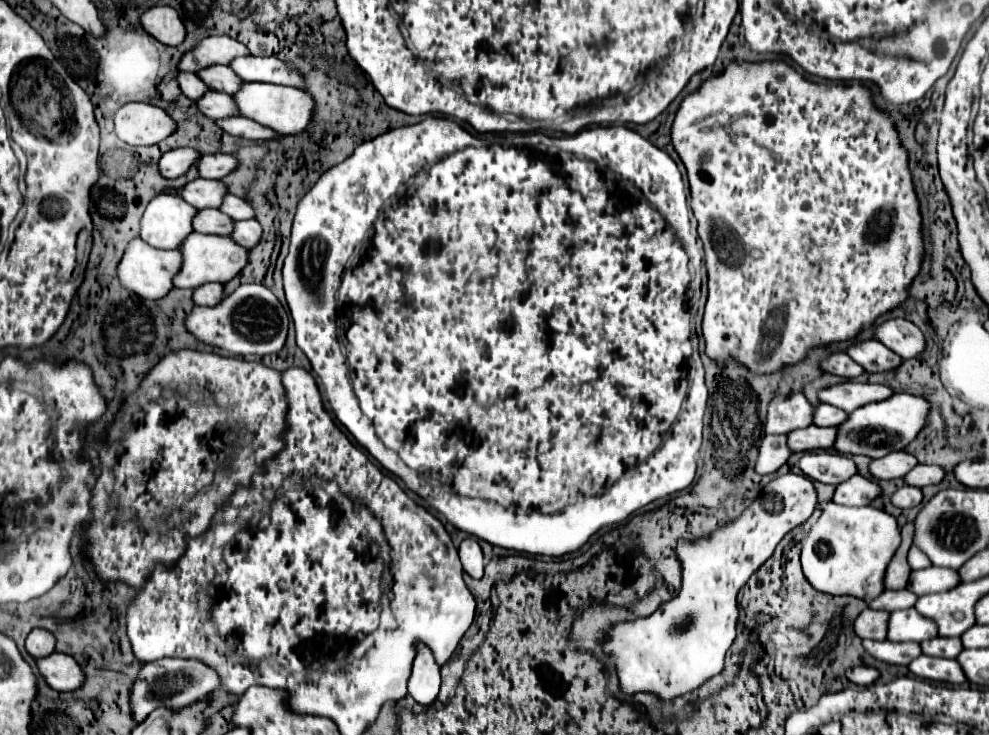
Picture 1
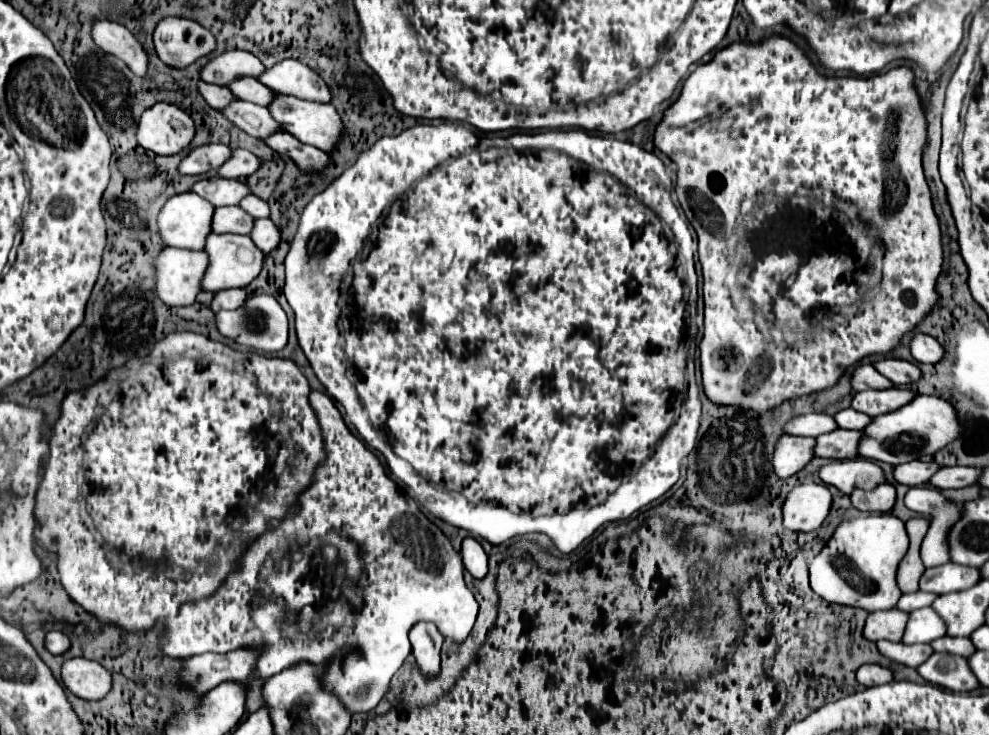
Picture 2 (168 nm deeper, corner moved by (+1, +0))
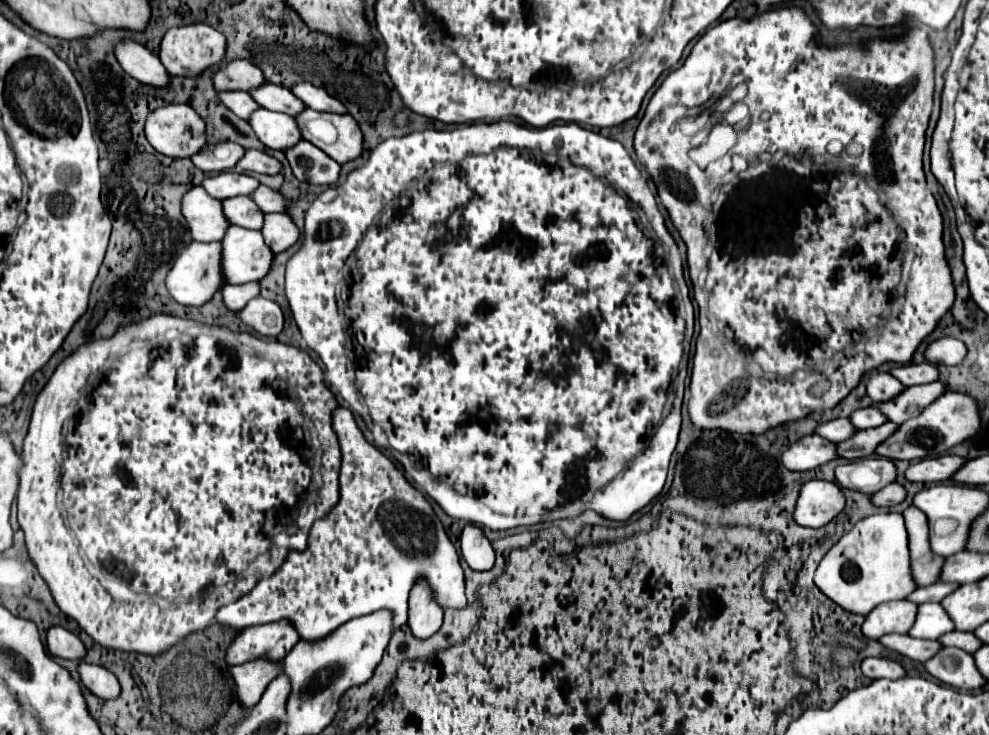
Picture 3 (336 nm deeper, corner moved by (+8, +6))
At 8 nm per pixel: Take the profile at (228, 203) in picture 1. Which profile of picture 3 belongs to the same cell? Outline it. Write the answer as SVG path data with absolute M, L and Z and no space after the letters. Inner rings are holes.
M258 186L250 198L254 198L256 206L262 210L262 212L284 212L286 210L286 202L284 198L280 196L280 192L274 192L270 190L268 186Z

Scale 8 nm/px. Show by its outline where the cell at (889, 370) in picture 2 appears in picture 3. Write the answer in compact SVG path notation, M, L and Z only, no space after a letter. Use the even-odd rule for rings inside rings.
M924 362L924 364L900 364L900 366L894 366L890 368L890 374L894 378L898 378L904 386L914 386L914 384L928 384L928 382L934 382L938 380L938 374L936 374L936 366Z

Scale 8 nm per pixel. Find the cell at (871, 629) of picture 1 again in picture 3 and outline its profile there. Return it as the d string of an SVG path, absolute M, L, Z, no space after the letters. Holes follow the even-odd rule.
M892 600L876 606L864 620L862 632L868 638L878 640L884 634L906 634L916 618L916 604L908 600Z

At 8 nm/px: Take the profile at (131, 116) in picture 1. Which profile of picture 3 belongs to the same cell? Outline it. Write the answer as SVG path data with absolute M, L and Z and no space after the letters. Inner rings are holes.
M168 104L152 110L144 134L156 152L172 158L188 158L206 144L204 120L188 104Z

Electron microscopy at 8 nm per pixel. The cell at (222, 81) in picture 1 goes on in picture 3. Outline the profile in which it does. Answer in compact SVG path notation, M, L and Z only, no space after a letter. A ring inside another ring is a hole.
M264 82L264 86L258 86L258 90L252 90L250 96L254 98L256 104L274 112L284 112L294 116L294 114L300 114L300 110L304 110L304 104L288 88L272 82Z

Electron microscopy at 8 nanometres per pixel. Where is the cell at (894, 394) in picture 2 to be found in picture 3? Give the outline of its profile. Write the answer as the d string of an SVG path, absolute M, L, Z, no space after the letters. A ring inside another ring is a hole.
M930 382L930 384L920 384L920 386L910 386L900 392L900 396L892 398L892 402L872 402L874 408L880 408L880 412L896 424L902 424L906 418L912 418L920 414L924 406L936 400L936 396L944 394L944 384L940 382Z

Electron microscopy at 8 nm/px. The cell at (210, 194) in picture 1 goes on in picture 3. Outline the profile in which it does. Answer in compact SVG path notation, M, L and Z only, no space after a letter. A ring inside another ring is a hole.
M220 172L216 176L208 176L202 182L202 188L218 200L226 200L232 196L242 196L242 194L252 194L258 188L258 180L248 176L248 174L238 174L238 172Z

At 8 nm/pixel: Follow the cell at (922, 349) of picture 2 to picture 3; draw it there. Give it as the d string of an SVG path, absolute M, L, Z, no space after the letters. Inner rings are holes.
M946 336L930 342L924 350L924 356L930 364L954 366L954 364L960 364L962 358L966 356L966 346L960 340Z

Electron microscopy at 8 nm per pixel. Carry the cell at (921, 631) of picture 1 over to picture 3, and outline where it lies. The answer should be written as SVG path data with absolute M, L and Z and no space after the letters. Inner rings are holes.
M920 604L916 622L912 624L912 632L908 632L908 636L936 640L938 636L952 630L954 630L954 622L940 604Z

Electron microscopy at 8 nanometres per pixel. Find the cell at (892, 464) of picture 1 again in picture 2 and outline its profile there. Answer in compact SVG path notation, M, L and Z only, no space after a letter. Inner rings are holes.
M913 460L913 462L907 462L907 464L901 464L901 466L895 466L895 480L899 484L905 484L905 486L921 486L921 484L927 484L931 480L931 476L935 472L939 472L943 466L941 464L935 464L935 462L921 462L921 460Z

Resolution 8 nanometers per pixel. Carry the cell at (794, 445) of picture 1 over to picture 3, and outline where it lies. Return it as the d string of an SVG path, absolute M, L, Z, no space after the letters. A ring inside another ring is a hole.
M884 422L882 426L876 428L868 428L868 430L856 430L850 438L846 438L844 442L836 444L836 452L842 458L854 460L854 458L864 458L864 456L872 456L874 448L884 442L892 430L896 430L898 424L894 422Z

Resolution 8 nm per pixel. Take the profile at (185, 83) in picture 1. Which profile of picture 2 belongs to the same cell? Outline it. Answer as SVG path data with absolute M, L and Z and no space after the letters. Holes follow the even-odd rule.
M199 82L199 92L207 100L207 104L211 104L211 108L215 108L215 110L223 110L223 108L227 108L227 104L237 100L229 88L219 88L215 84L201 84Z

